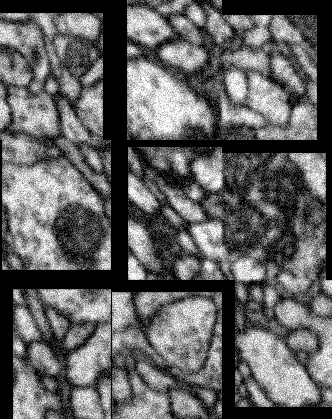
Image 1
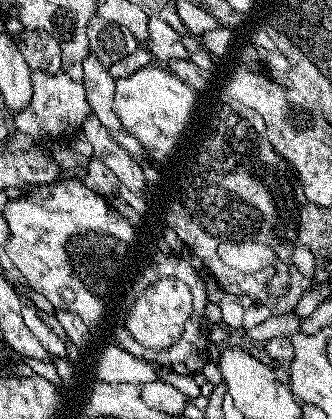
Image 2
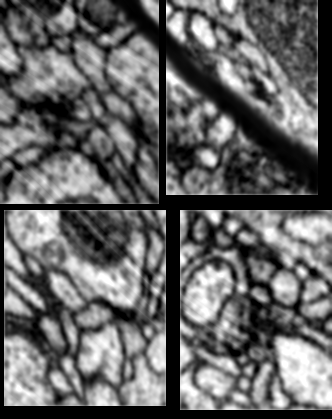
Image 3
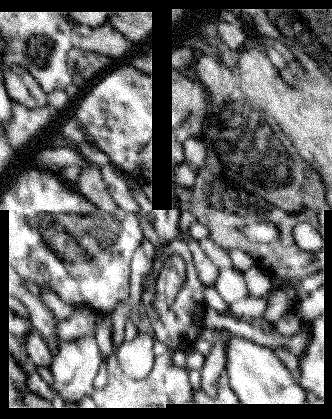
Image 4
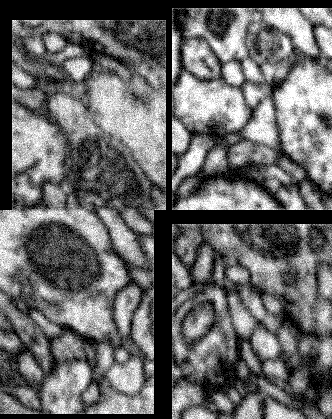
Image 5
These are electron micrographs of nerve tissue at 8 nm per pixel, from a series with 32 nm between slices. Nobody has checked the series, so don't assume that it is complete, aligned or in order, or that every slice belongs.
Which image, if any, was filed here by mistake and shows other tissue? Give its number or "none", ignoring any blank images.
none

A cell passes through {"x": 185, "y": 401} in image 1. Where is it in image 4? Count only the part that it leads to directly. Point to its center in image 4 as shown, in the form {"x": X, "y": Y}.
{"x": 173, "y": 383}

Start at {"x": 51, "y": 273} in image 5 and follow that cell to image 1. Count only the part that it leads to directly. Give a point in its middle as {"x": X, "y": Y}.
{"x": 59, "y": 224}

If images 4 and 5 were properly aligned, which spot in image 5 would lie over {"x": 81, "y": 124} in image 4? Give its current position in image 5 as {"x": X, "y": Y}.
{"x": 284, "y": 137}

